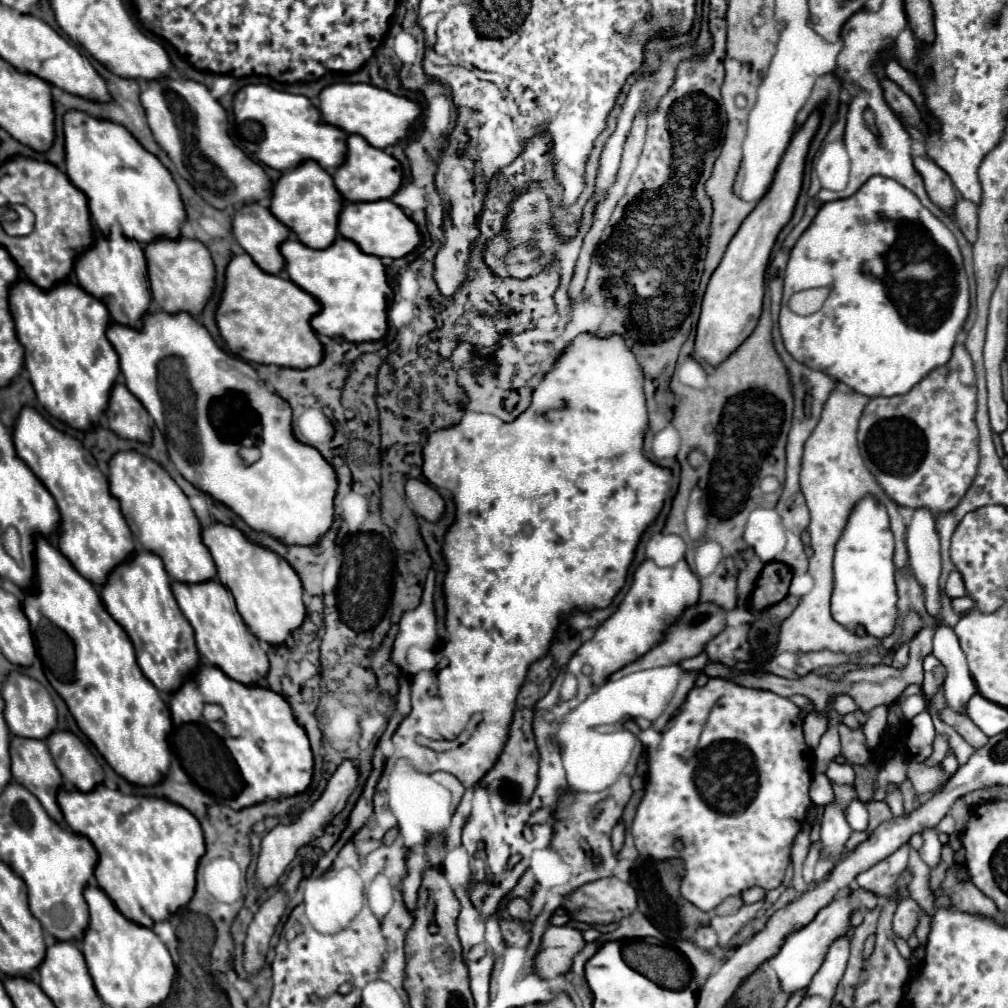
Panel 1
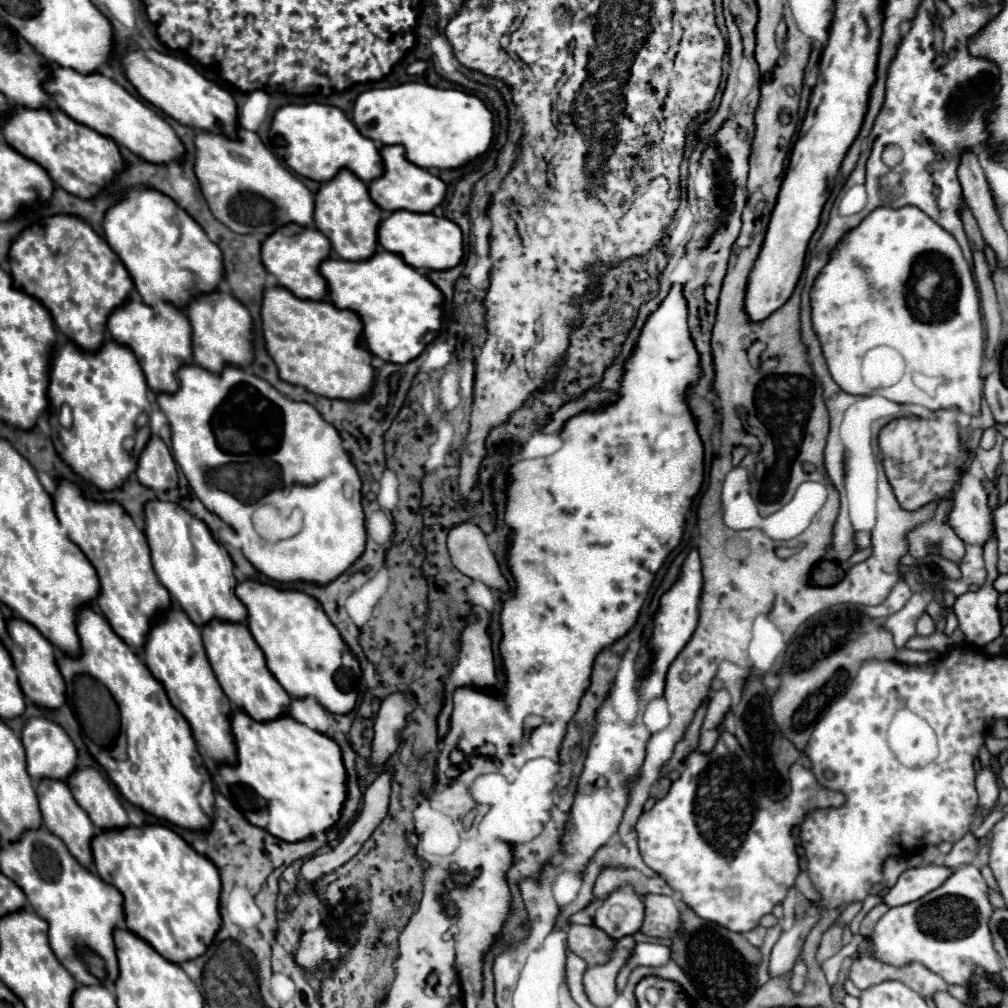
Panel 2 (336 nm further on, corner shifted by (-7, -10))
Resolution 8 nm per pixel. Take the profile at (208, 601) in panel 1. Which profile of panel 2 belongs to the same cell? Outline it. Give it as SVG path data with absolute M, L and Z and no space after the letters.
M211 620L203 626L203 644L207 650L209 664L219 680L225 696L233 702L235 708L245 710L253 720L275 720L289 710L291 696L275 680L275 676L265 666L261 648L255 644L245 622L223 622Z

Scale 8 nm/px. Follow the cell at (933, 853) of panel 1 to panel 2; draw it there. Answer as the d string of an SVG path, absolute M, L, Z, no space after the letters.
M963 864L927 896L903 904L903 908L889 908L887 914L875 924L869 938L871 956L893 966L907 962L921 962L931 972L939 974L947 984L969 986L975 966L985 968L989 974L999 974L1001 960L995 956L987 916L991 904L987 900L987 884L975 864Z

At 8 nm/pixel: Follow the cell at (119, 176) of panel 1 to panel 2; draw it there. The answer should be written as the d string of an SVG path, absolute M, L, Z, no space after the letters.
M129 186L125 194L105 212L103 230L105 240L125 264L133 278L135 290L145 304L171 302L175 306L183 306L187 304L187 296L195 296L195 292L211 292L211 288L217 288L223 276L223 256L219 246L207 238L205 230L173 198L155 188Z

